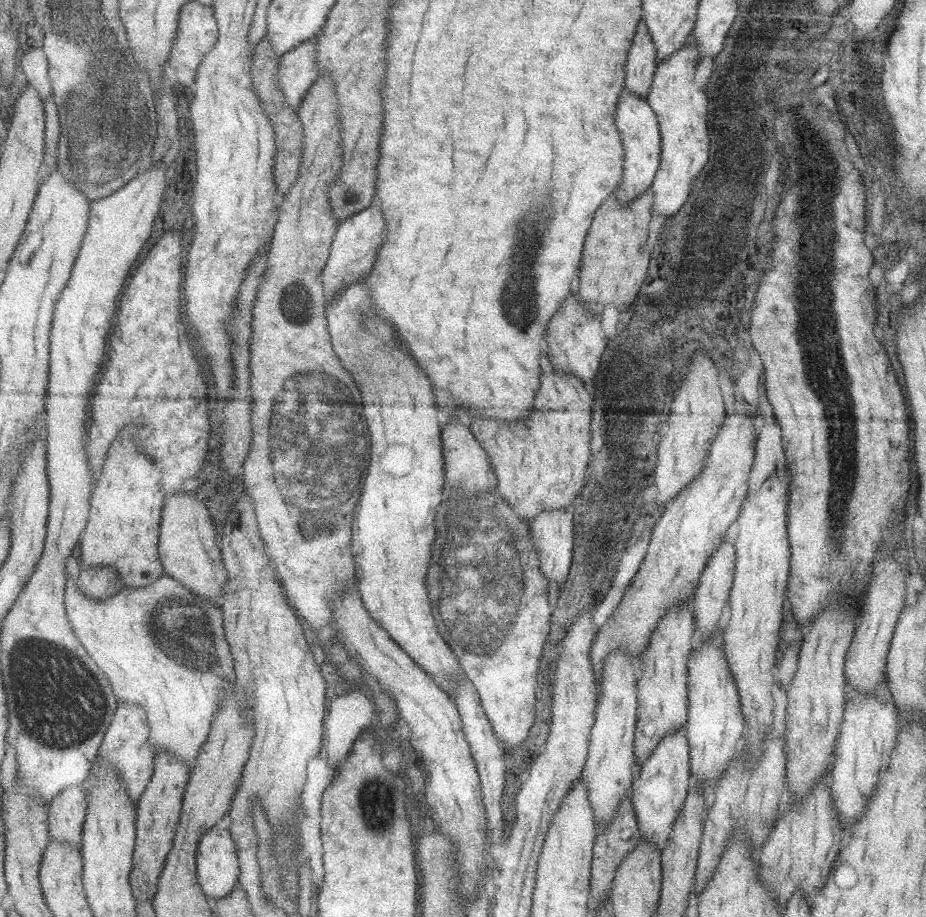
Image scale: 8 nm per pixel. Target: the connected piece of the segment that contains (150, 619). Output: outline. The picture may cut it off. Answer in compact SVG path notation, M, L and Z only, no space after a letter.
M77 566L69 571L66 608L78 639L97 664L105 668L109 680L113 680L113 688L117 688L119 700L131 700L147 711L152 729L150 741L156 752L174 752L186 765L194 768L201 747L210 738L213 722L222 705L220 700L233 694L238 680L237 664L226 635L221 605L205 600L204 596L199 596L167 574L144 587L127 587L111 598L92 599L79 586L77 571Z

